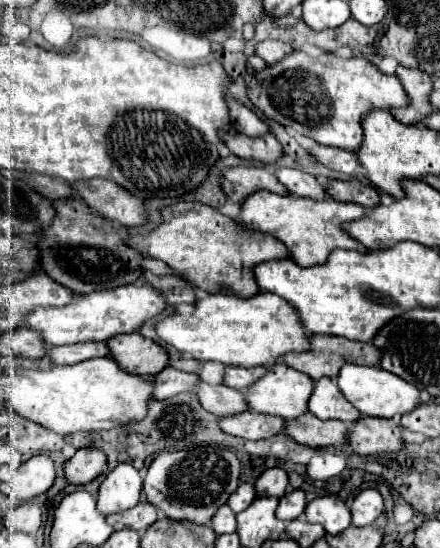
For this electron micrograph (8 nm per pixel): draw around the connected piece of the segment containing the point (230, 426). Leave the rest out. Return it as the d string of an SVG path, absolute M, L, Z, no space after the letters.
M245 411L241 415L231 415L231 417L221 417L219 419L221 429L229 435L259 441L259 439L269 439L285 429L285 419L273 417L273 415L257 415L251 411Z

